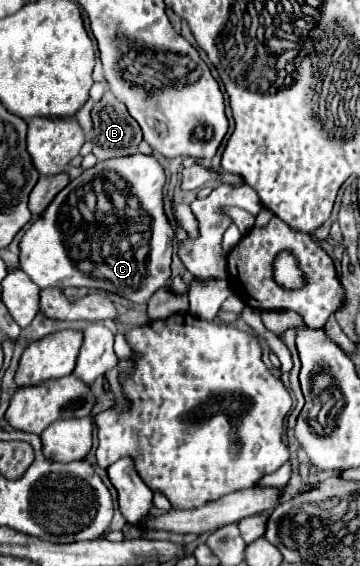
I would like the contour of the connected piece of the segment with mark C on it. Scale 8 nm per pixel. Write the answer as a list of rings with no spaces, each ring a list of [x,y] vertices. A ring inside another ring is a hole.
[[[142,153],[100,161],[92,169],[86,169],[52,199],[44,213],[24,233],[20,241],[20,269],[40,289],[92,287],[126,297],[136,305],[148,303],[152,293],[164,287],[170,277],[174,231],[162,205],[164,181],[166,177],[162,165],[152,155],[148,157]]]

